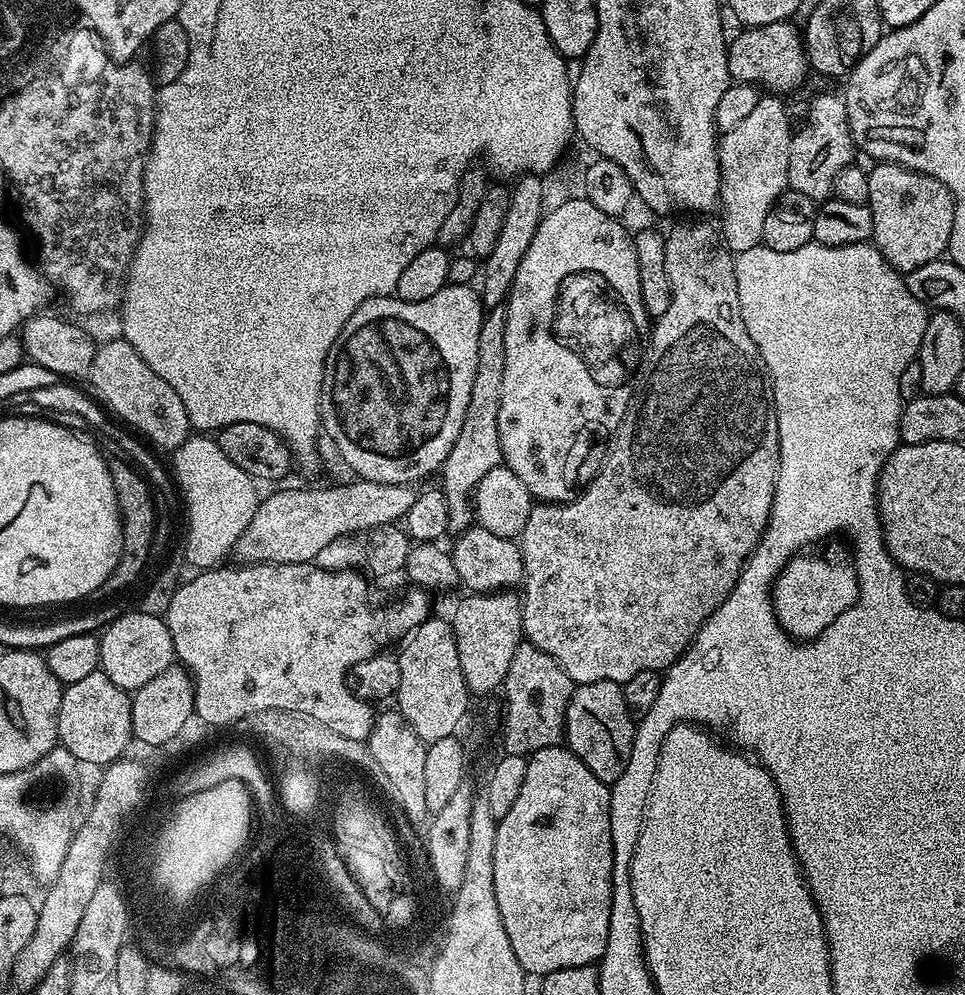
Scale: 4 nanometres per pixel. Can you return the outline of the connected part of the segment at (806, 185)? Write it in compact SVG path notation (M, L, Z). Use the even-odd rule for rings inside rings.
M843 95L816 96L808 104L808 121L804 128L797 127L790 146L790 166L788 167L788 188L793 192L806 194L806 198L823 202L832 196L832 187L838 174L853 163L852 155L857 155L856 143L852 141L852 131L848 125L848 111Z

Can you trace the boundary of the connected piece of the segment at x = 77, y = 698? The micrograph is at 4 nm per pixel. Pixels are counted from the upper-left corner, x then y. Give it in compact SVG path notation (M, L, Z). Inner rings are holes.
M97 670L94 674L86 674L86 678L67 685L60 693L56 719L59 747L70 750L72 757L84 766L113 764L127 753L124 751L132 740L131 709L131 695L110 682L105 672Z

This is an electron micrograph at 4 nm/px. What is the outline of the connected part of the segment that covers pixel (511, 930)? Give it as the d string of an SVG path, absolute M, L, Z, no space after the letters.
M566 746L538 750L527 757L526 779L514 806L496 825L494 838L494 894L498 898L498 914L502 914L502 926L510 946L514 946L514 958L524 967L525 973L541 978L554 970L566 970L570 966L596 964L604 956L606 938L610 934L610 902L612 901L612 871L614 870L614 850L610 842L610 788L603 784Z

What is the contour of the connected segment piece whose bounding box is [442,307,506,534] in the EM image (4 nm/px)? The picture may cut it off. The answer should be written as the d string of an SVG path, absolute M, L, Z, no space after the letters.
M503 307L491 309L485 315L482 322L482 330L478 334L478 370L474 374L474 387L470 390L470 406L466 406L466 418L462 418L462 430L458 430L458 438L454 442L454 446L450 450L450 454L444 460L442 469L442 477L444 476L444 484L442 483L442 491L446 496L446 506L450 510L450 522L448 523L449 533L459 534L466 529L473 527L474 524L474 493L478 482L482 482L482 478L486 478L486 474L490 474L490 470L501 467L504 455L502 454L502 442L498 438L498 406L502 402L502 374L506 370L506 311Z

